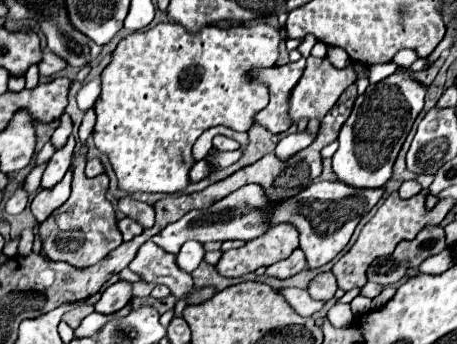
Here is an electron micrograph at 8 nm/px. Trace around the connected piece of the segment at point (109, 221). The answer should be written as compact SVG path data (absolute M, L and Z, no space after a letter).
M90 109L84 115L84 121L80 125L80 151L72 157L72 195L70 199L58 209L58 213L52 213L50 221L40 223L40 239L42 239L42 249L46 251L46 257L52 261L64 261L74 267L88 267L98 261L102 261L110 251L114 251L122 243L122 235L116 227L116 211L112 203L106 199L108 191L108 175L102 173L94 179L88 179L84 175L84 165L88 157L88 143L86 139L90 137L94 127L94 111Z

